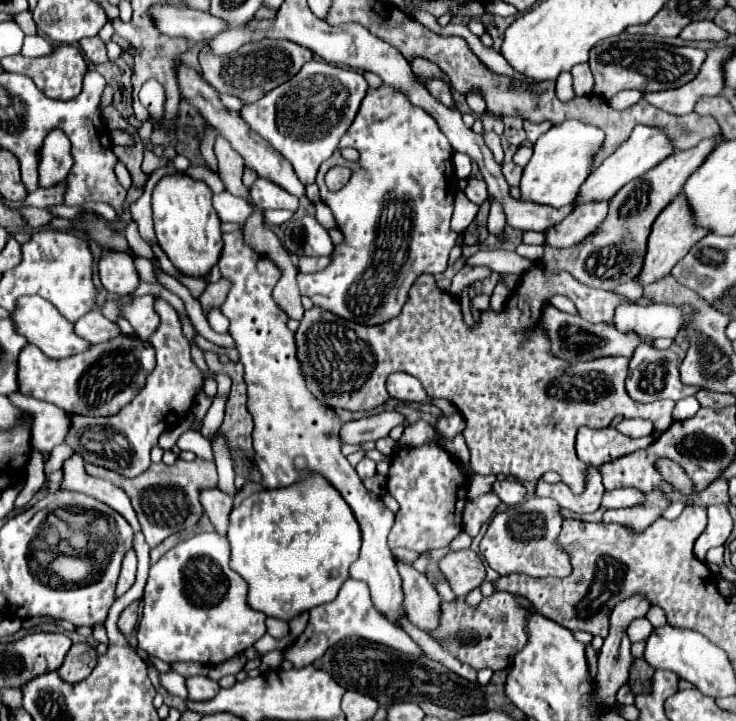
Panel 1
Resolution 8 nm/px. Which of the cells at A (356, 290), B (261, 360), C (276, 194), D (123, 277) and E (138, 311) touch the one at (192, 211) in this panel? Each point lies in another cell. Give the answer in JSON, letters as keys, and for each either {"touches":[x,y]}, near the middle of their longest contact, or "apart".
{"A":"apart","B":{"touches":[222,248]},"C":"apart","D":"apart","E":"apart"}

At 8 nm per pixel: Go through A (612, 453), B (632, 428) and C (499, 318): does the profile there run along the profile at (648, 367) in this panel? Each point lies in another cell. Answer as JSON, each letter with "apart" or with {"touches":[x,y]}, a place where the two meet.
{"A":"apart","B":"apart","C":{"touches":[636,399]}}

